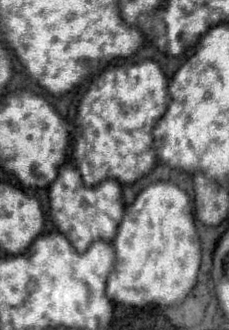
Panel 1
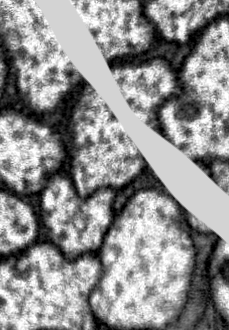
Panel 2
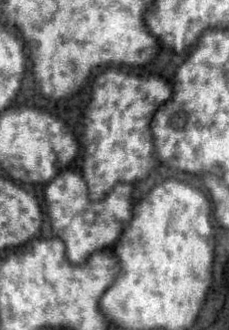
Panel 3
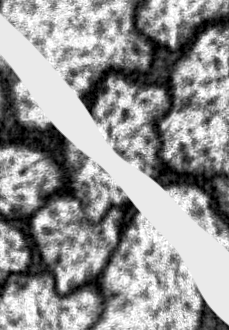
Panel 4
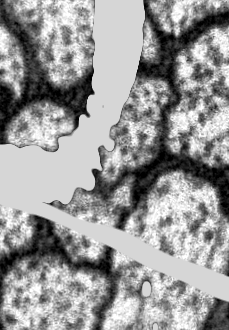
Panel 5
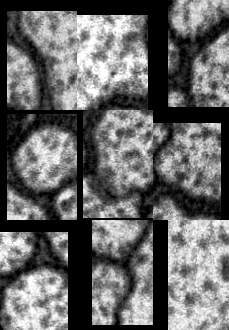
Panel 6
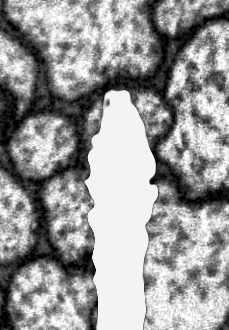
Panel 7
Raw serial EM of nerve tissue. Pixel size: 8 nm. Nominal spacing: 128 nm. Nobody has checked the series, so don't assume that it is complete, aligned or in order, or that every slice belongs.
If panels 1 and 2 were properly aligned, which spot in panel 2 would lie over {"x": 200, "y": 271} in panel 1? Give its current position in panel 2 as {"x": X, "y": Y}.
{"x": 188, "y": 278}

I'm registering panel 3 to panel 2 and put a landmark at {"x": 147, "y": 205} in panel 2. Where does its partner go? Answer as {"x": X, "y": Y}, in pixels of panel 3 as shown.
{"x": 165, "y": 194}

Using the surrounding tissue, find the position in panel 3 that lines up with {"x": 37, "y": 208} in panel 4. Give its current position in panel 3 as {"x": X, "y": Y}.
{"x": 52, "y": 177}

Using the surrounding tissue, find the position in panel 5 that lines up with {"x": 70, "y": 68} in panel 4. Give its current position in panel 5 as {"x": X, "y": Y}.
{"x": 68, "y": 50}

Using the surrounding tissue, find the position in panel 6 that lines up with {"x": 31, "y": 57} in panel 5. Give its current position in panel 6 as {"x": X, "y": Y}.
{"x": 41, "y": 88}

